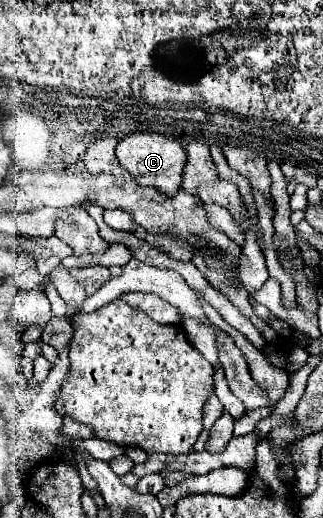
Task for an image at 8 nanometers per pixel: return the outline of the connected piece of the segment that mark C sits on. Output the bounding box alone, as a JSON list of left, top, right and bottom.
[115,133,187,195]

